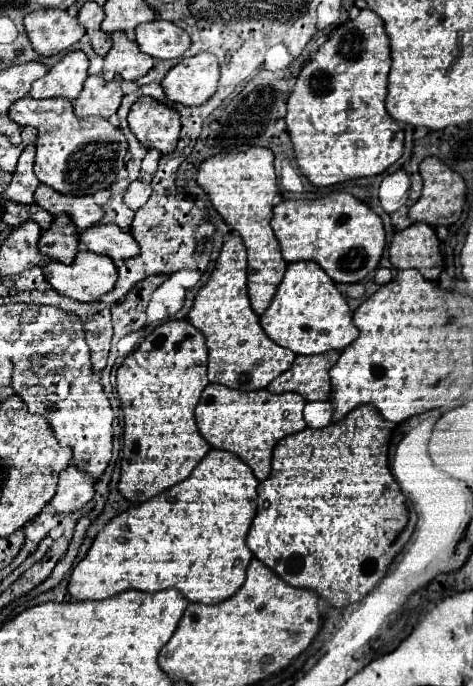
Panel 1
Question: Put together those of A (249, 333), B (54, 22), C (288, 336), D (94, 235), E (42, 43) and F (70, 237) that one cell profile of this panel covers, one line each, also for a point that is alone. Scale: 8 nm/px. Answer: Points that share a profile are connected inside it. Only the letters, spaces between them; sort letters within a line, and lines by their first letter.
A
B E
C
D
F

